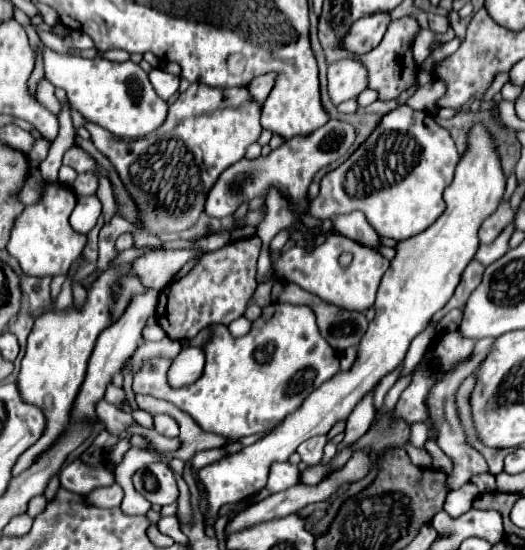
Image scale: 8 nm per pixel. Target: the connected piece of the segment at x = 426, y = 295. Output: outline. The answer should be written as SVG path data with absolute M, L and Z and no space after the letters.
M475 125L469 133L469 149L455 169L455 179L443 193L447 209L429 229L397 243L397 255L383 275L377 291L375 319L369 323L369 329L359 343L359 357L355 365L349 371L337 373L333 379L315 389L303 401L299 411L291 413L273 433L239 453L199 469L199 477L209 493L207 517L213 517L225 503L237 503L261 491L267 485L269 467L273 461L287 461L299 443L307 441L309 437L329 433L329 429L339 419L349 417L353 407L363 399L367 391L371 391L387 373L403 363L413 337L419 335L429 325L431 317L451 299L455 287L459 285L461 273L475 257L479 247L477 231L481 223L497 211L503 191L505 175L501 171L493 139L485 127Z

